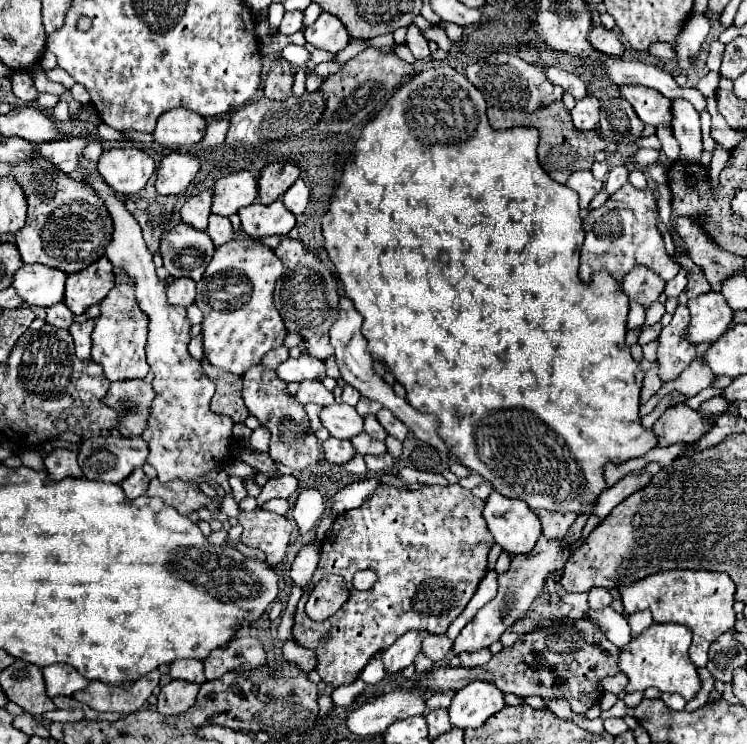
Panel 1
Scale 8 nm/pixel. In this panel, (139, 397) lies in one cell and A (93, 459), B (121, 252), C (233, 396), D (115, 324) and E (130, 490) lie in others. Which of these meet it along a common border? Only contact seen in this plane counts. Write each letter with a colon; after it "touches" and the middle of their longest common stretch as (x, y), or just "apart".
A: touches (129, 436)
B: touches (150, 406)
C: apart
D: touches (127, 380)
E: apart

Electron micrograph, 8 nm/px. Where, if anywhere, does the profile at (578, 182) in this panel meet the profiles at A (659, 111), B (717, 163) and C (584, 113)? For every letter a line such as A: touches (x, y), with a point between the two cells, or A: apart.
A: apart
B: apart
C: apart

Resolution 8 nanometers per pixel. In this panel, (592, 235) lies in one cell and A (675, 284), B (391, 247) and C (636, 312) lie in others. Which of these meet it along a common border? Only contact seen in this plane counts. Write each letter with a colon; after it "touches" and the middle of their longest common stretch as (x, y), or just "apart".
A: touches (676, 274)
B: touches (595, 272)
C: apart

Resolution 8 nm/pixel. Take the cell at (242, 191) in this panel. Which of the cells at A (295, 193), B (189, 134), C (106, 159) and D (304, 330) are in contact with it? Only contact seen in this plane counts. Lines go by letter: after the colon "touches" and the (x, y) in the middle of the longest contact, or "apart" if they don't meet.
A: apart
B: apart
C: apart
D: apart

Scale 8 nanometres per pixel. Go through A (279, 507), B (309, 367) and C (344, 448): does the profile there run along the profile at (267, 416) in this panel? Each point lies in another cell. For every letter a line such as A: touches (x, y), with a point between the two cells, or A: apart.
A: apart
B: touches (280, 377)
C: touches (321, 448)

